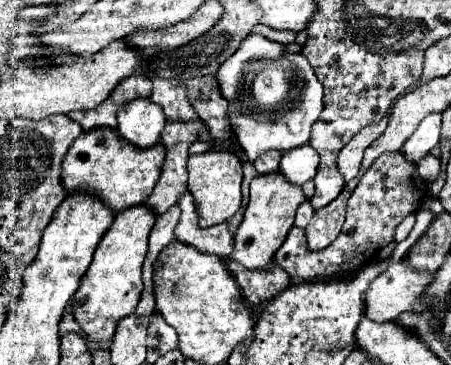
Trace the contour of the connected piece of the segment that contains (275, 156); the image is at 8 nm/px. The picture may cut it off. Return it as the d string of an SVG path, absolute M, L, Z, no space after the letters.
M262 152L262 156L258 156L258 160L254 162L254 168L258 174L268 174L268 172L274 172L278 166L280 166L280 158L282 158L282 152Z

